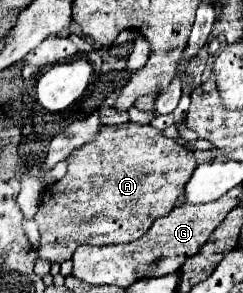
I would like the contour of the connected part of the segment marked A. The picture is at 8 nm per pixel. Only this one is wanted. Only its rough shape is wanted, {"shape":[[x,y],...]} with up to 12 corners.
{"shape":[[151,124],[101,126],[45,188],[37,254],[141,238],[197,166]]}

